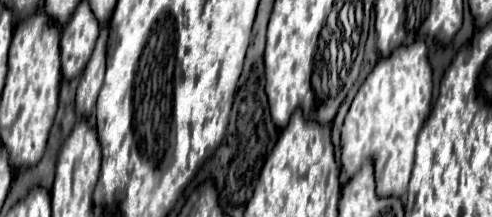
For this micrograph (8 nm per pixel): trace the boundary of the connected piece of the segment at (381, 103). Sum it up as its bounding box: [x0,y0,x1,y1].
[342,40,432,196]

